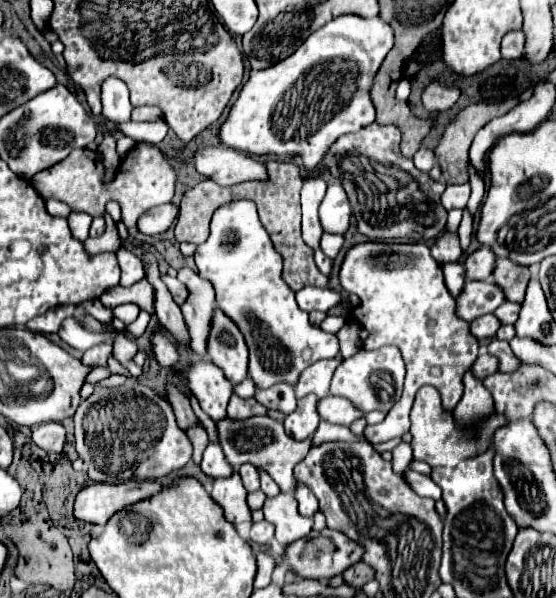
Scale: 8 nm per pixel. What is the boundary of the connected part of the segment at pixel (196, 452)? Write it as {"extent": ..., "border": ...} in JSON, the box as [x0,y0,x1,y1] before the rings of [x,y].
{"extent":[187,427,209,465],"border":[[[191,427],[187,431],[187,437],[189,441],[193,443],[193,461],[199,465],[201,463],[201,455],[205,451],[205,447],[209,445],[209,439],[207,439],[207,433],[203,427]]]}

